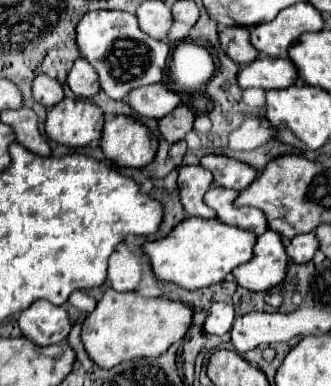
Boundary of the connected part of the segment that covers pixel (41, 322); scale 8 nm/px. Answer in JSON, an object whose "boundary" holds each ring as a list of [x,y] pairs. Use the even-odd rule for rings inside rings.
{"boundary":[[[34,302],[28,310],[22,310],[18,324],[22,334],[38,346],[58,344],[70,332],[68,312],[50,302]]]}

